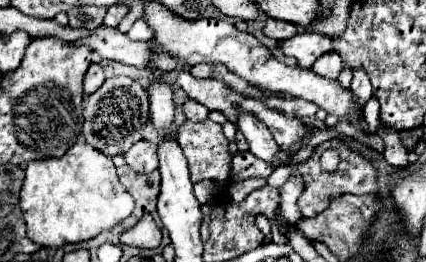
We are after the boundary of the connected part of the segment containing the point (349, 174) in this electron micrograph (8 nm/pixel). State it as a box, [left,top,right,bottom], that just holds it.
[298,139,378,217]

